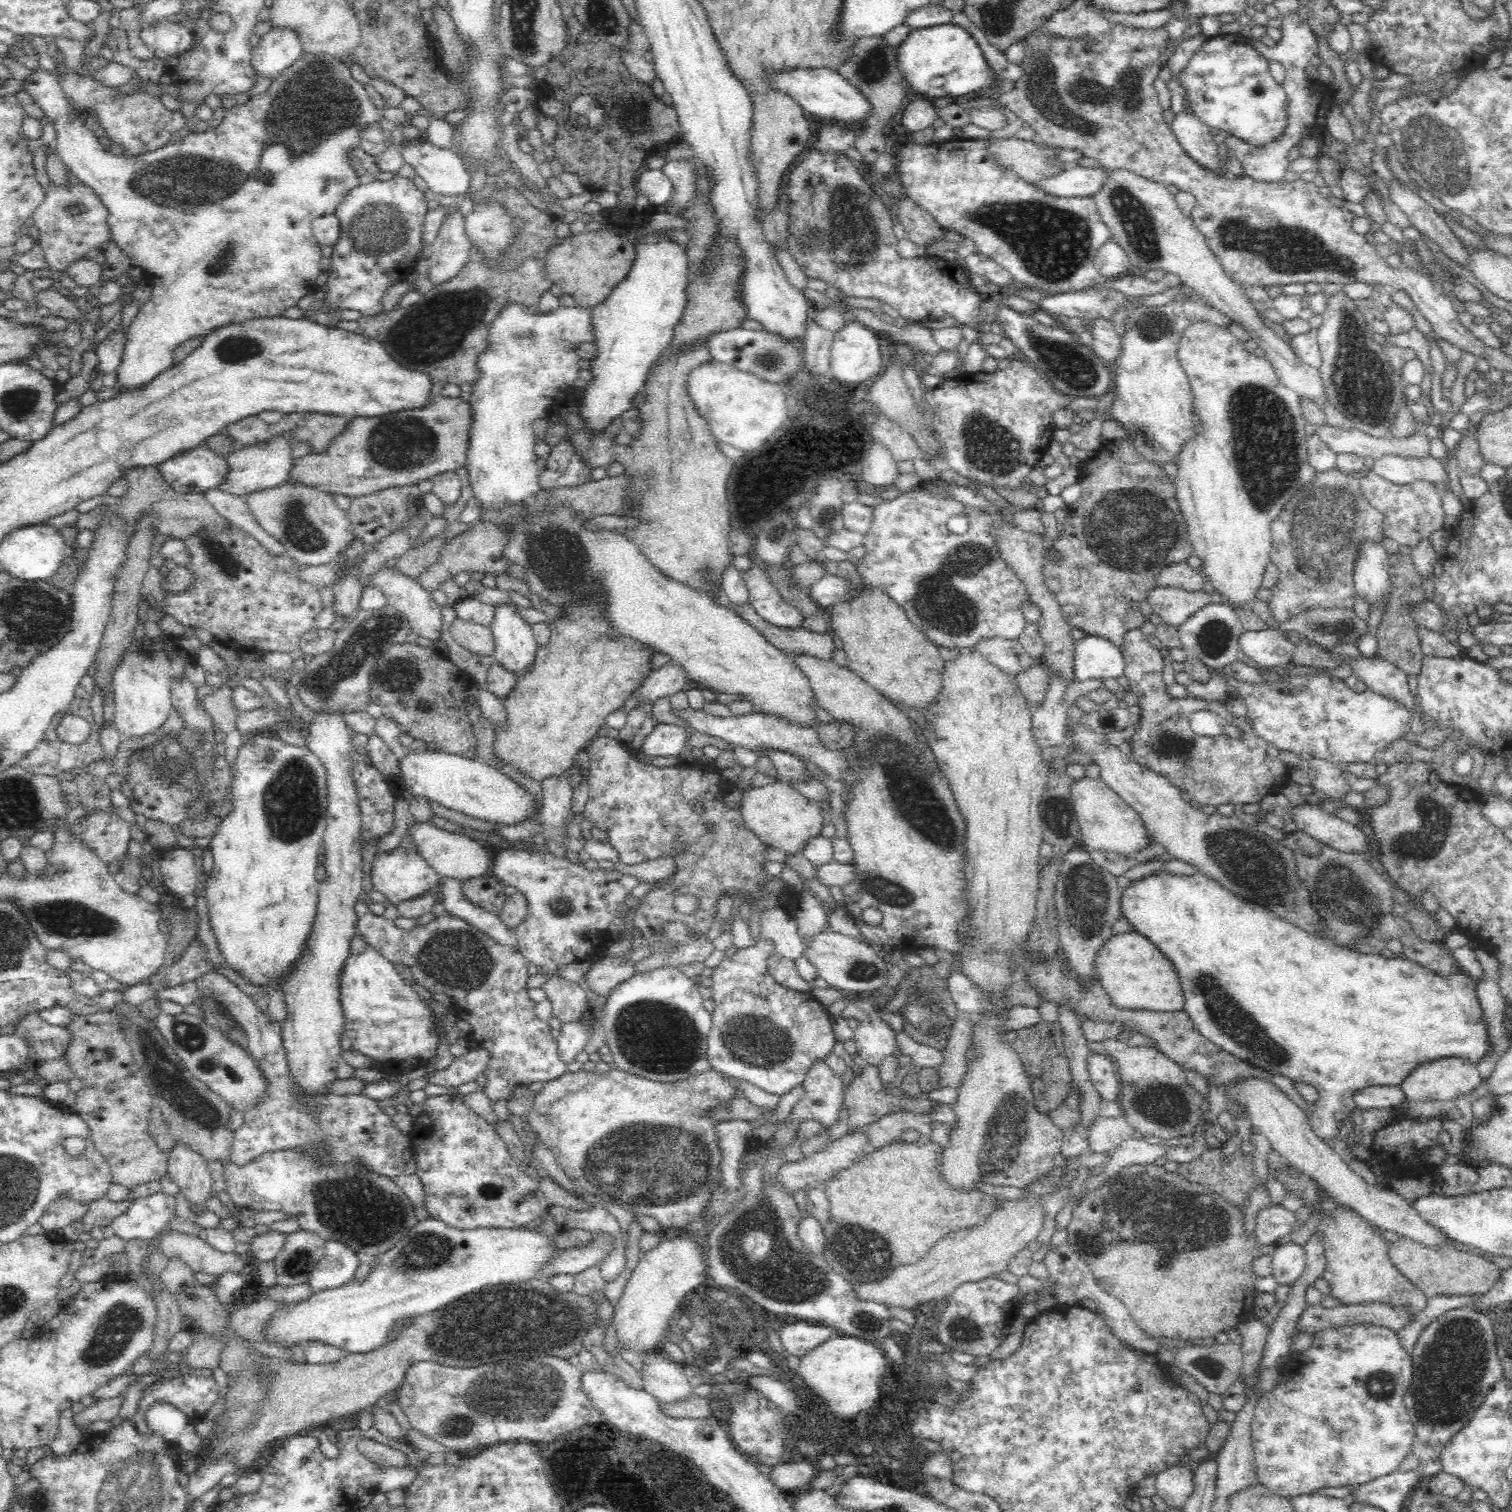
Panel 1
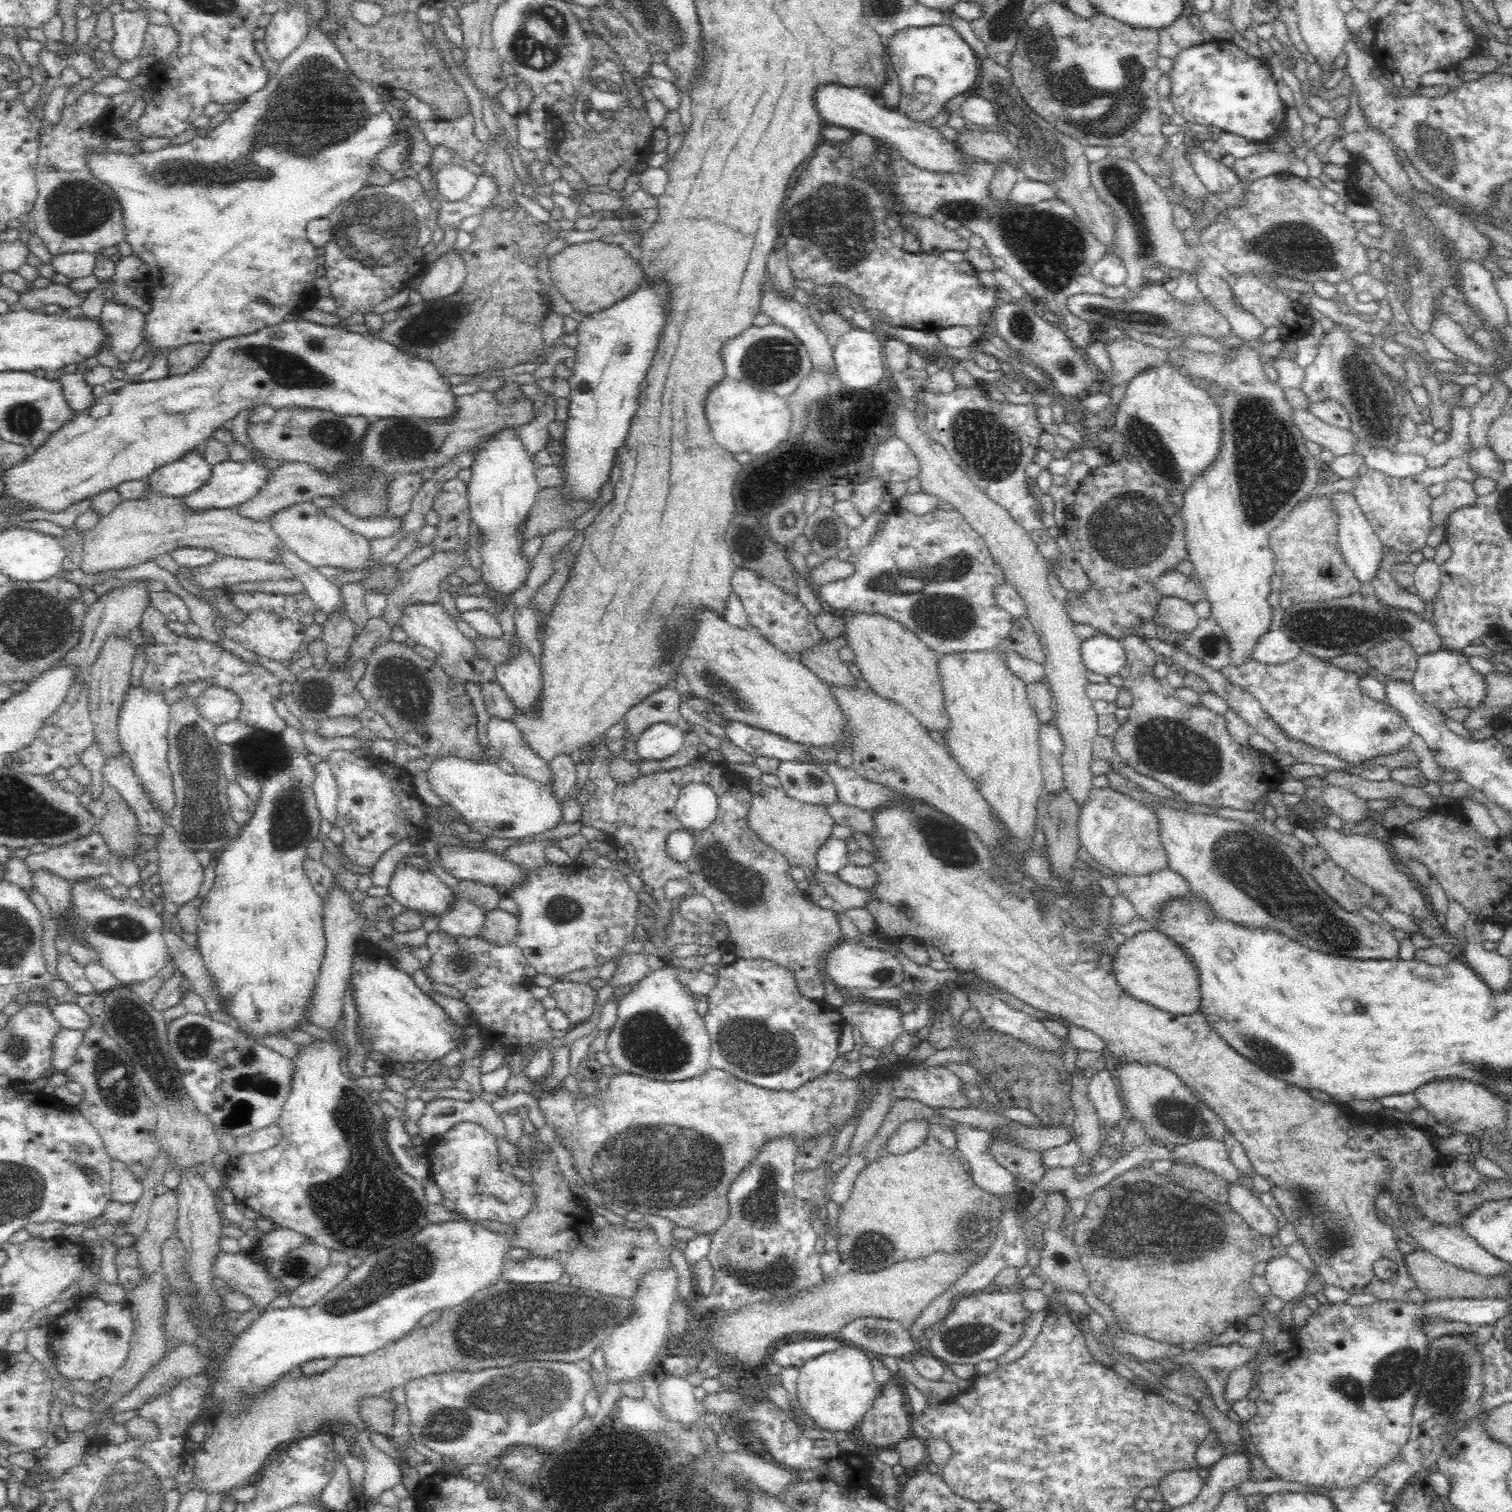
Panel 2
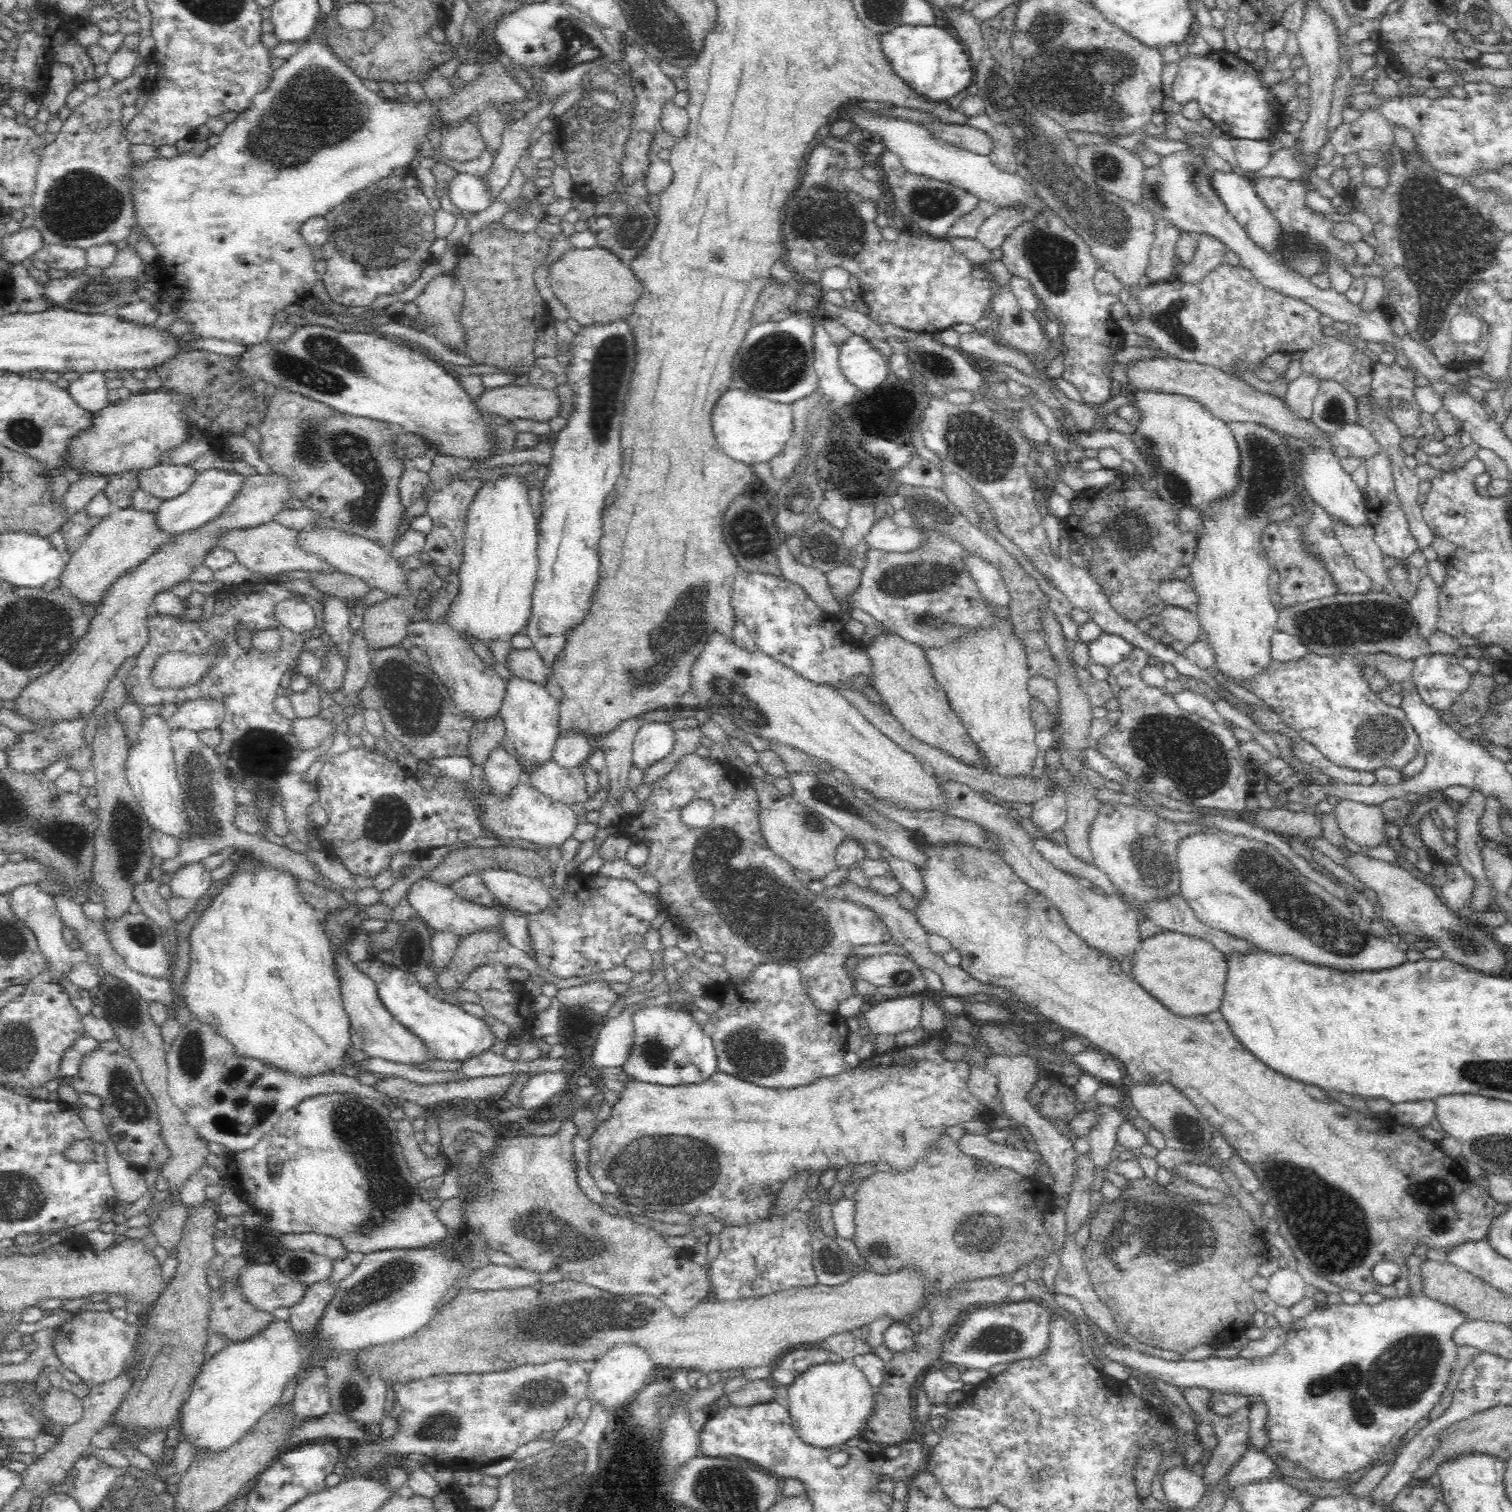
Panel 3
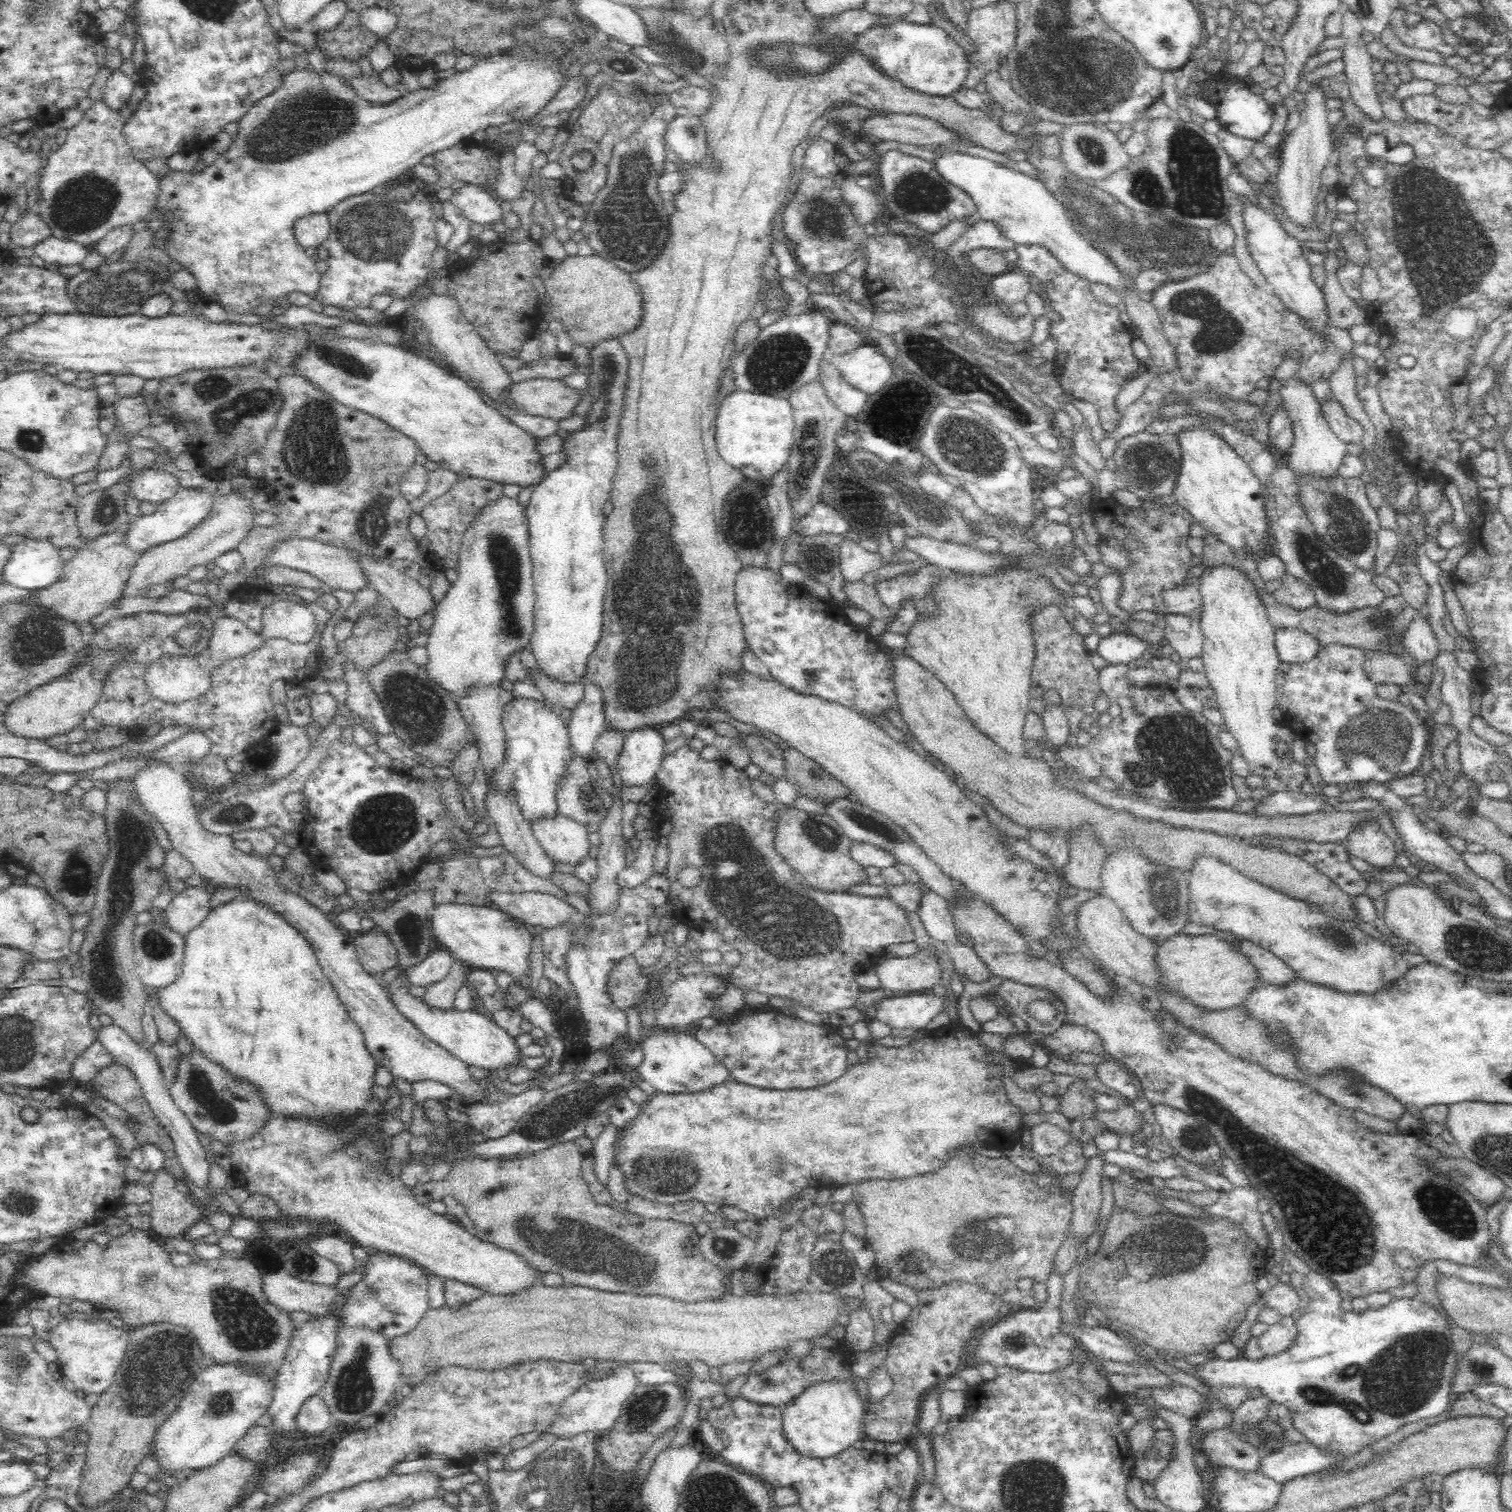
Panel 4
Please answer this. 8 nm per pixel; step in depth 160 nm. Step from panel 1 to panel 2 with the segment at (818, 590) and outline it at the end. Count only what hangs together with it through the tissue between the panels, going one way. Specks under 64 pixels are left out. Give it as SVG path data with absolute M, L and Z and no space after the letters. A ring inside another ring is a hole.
M895 506L889 514L890 517L886 520L884 528L880 528L880 532L874 534L872 542L857 550L857 561L854 563L856 574L850 576L850 578L846 578L846 580L838 580L838 582L831 582L826 586L816 588L820 590L820 599L836 610L849 610L852 614L862 614L863 612L864 614L885 616L887 619L898 622L898 624L913 632L923 644L926 644L927 648L940 655L995 649L996 644L1002 642L1001 640L1004 640L1004 637L1010 632L1013 616L1003 608L1000 608L992 596L991 590L994 585L1006 584L1005 575L989 553L983 538L975 530L970 528L970 525L957 511L944 506L922 517L912 516L904 512L904 510L898 509L898 506Z

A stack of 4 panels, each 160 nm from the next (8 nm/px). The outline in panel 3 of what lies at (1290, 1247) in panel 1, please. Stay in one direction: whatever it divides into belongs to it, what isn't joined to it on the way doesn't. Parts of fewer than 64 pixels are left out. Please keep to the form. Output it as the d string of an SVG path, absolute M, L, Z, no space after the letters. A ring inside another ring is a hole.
M1280 1267L1268 1279L1268 1285L1265 1291L1277 1306L1292 1308L1296 1302L1300 1302L1305 1296L1306 1283L1301 1275L1295 1270L1286 1267Z

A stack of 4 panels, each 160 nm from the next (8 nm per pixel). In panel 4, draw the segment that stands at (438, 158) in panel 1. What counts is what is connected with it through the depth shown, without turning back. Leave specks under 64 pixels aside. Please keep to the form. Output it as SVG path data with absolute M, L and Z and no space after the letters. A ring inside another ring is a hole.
M463 182L455 187L455 192L449 200L474 224L490 227L504 220L499 203L478 185Z

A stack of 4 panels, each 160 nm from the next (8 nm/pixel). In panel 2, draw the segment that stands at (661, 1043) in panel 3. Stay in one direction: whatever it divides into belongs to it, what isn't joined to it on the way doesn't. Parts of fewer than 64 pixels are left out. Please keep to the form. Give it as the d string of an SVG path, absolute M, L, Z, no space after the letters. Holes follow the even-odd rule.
M669 966L650 972L638 984L633 984L632 990L618 1002L617 1019L601 1040L612 1064L620 1067L624 1073L666 1082L690 1080L710 1070L713 1067L709 1061L711 1036L703 1017L696 1011L697 1002L697 998L680 987L676 970Z

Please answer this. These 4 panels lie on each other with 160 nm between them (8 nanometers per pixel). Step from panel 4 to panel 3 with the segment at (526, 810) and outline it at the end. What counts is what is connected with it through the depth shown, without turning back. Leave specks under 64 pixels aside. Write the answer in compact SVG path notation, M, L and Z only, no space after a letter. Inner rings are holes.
M521 678L506 679L506 694L499 712L505 728L505 739L512 745L513 754L521 766L521 775L533 776L534 770L542 764L554 761L554 746L560 730L560 709L557 702L546 689Z

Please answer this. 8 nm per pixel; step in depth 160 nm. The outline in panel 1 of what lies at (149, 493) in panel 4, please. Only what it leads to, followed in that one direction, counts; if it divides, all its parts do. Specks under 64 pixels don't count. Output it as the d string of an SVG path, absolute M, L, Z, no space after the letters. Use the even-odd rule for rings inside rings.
M201 445L192 450L174 456L156 466L162 480L168 483L178 494L203 494L210 488L220 484L227 473L225 459L214 454L206 445Z

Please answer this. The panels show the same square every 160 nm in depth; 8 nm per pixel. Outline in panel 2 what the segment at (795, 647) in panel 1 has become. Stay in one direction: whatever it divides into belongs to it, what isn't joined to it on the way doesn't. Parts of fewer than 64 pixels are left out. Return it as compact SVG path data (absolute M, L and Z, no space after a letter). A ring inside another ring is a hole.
M845 636L827 640L822 648L814 648L800 659L814 674L817 674L826 684L846 690L856 690L856 678L839 658L840 648L847 646Z

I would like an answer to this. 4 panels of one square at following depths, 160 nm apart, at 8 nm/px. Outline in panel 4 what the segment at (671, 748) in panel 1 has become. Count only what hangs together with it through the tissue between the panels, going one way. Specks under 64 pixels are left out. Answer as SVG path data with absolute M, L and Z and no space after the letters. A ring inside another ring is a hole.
M646 726L631 730L624 737L615 760L621 784L624 787L646 786L654 782L665 757L661 729Z

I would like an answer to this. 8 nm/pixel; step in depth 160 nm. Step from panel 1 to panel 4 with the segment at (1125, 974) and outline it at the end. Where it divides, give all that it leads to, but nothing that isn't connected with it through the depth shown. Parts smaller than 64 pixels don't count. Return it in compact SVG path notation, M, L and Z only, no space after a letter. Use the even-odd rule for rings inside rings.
M1179 933L1166 940L1164 944L1157 945L1157 961L1161 966L1169 988L1176 989L1186 995L1190 1001L1209 1009L1227 1009L1246 1004L1248 996L1258 988L1266 985L1265 979L1260 976L1256 965L1250 956L1246 955L1234 942L1226 942L1214 934L1186 935Z

